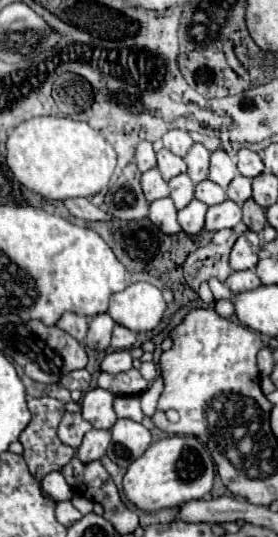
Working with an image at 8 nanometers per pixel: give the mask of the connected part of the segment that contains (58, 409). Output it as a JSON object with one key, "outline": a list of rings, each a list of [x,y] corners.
{"outline":[[[39,397],[39,399],[29,399],[29,411],[31,411],[31,423],[25,427],[25,431],[21,433],[19,441],[23,445],[23,457],[29,465],[29,471],[33,473],[35,479],[43,479],[47,473],[51,471],[61,471],[63,465],[67,465],[71,461],[71,457],[75,455],[75,449],[63,445],[57,437],[57,425],[65,413],[65,407],[61,401],[53,399],[53,397]]]}

